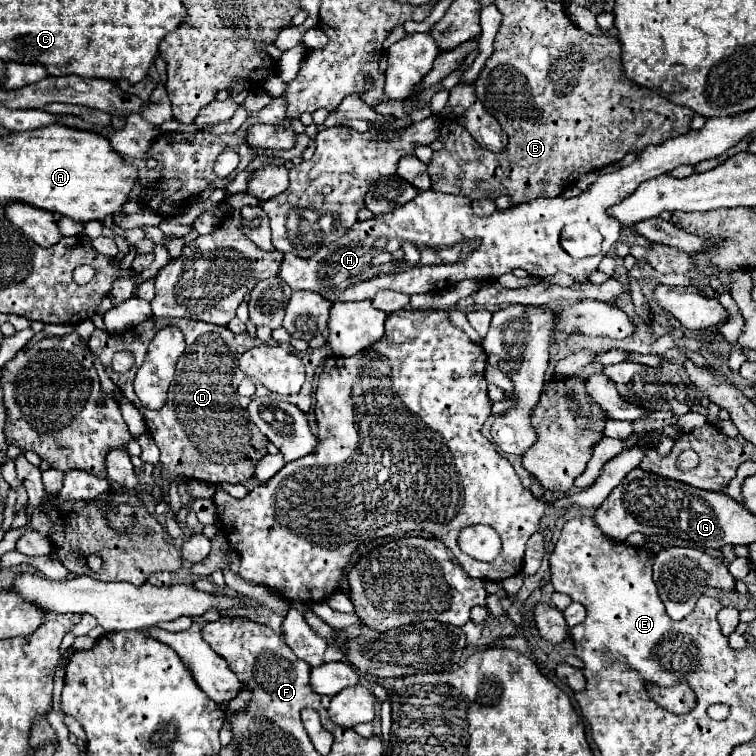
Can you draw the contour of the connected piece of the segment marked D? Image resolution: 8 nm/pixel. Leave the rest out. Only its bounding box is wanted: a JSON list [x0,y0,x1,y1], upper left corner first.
[108,318,268,484]

